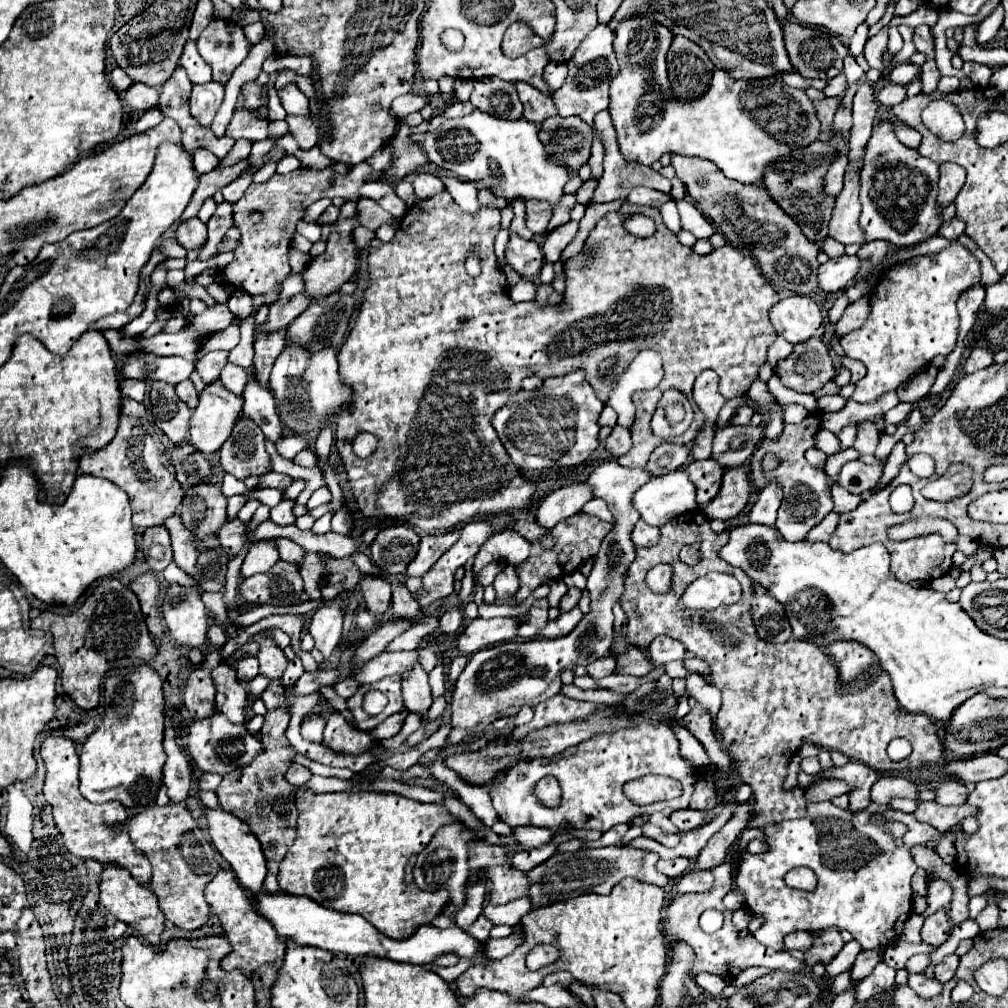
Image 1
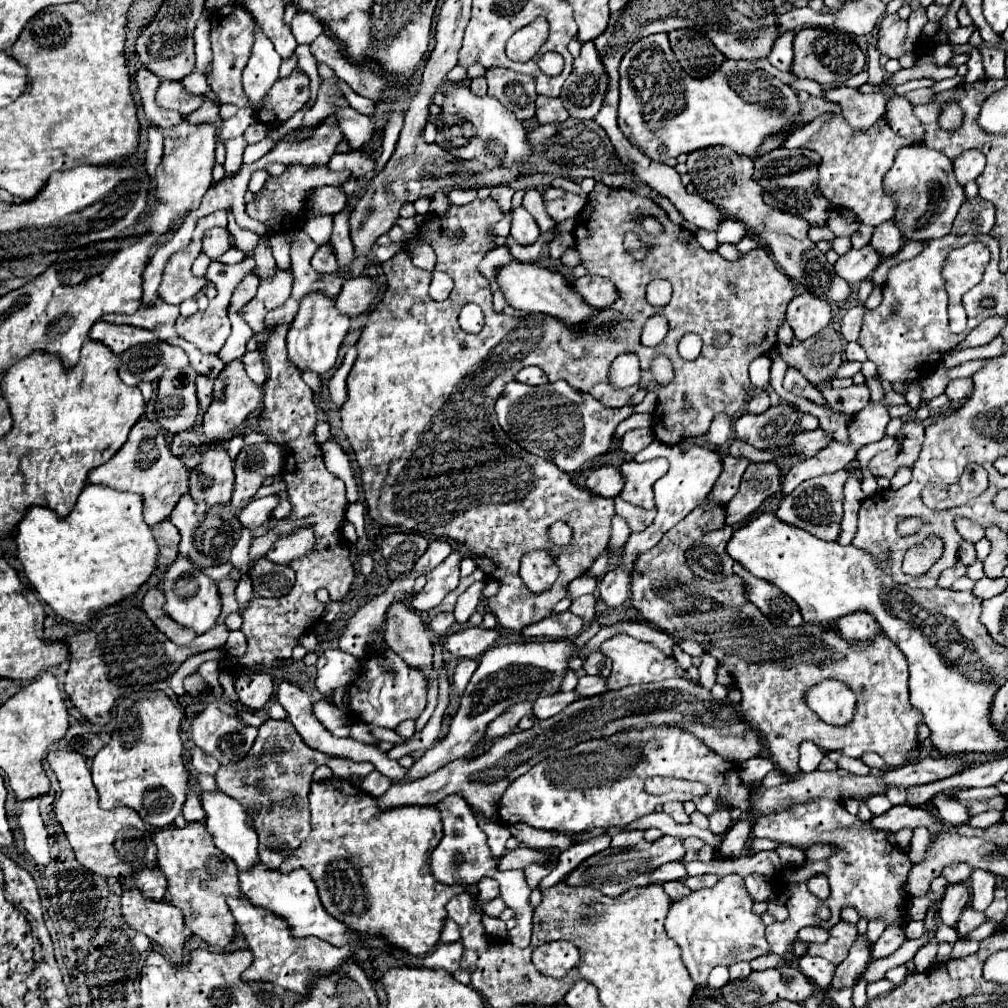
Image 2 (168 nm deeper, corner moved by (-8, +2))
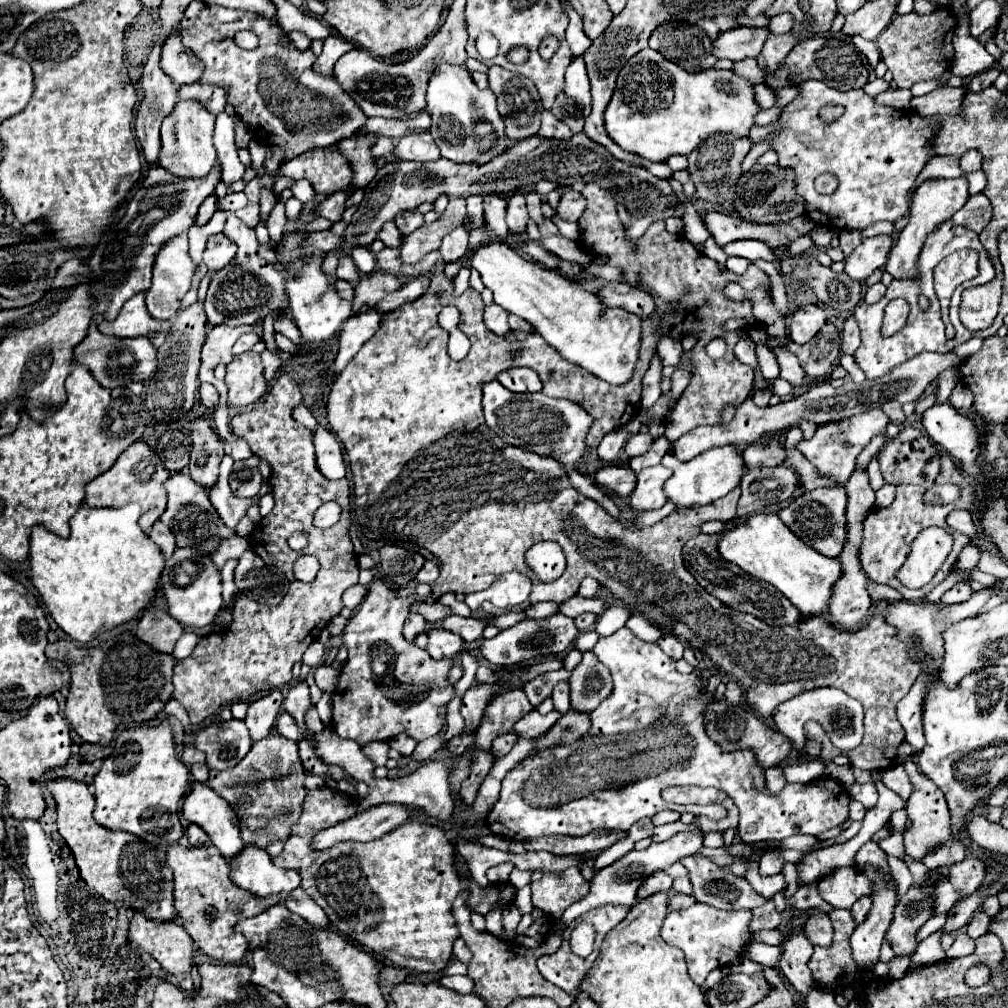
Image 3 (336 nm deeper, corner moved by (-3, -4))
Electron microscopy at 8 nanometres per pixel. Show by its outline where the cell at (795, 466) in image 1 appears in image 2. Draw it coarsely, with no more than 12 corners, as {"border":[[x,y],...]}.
{"border":[[848,471],[798,485],[776,511],[824,541],[840,537]]}

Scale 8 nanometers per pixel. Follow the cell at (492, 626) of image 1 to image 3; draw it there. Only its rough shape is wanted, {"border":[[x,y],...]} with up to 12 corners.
{"border":[[433,629],[427,653],[433,659],[457,659],[467,649],[459,635]]}

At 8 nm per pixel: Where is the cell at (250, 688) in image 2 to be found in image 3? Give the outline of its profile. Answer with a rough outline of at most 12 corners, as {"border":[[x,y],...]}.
{"border":[[281,691],[249,703],[245,725],[253,741],[271,733]]}

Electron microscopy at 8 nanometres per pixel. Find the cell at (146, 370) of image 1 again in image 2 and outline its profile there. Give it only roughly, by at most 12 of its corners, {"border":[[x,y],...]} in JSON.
{"border":[[164,341],[120,353],[118,375],[126,385],[152,383],[188,355]]}

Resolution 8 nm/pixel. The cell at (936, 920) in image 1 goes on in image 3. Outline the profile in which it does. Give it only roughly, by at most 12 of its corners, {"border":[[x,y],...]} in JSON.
{"border":[[967,857],[949,869],[949,881],[963,897],[979,889],[985,865]]}

